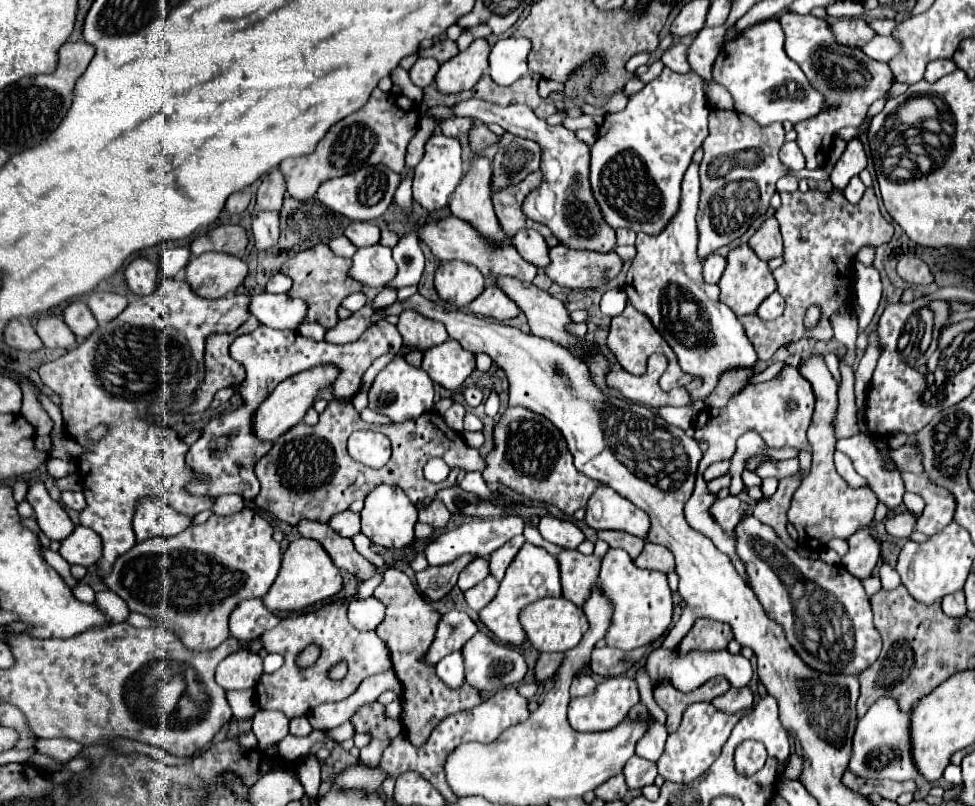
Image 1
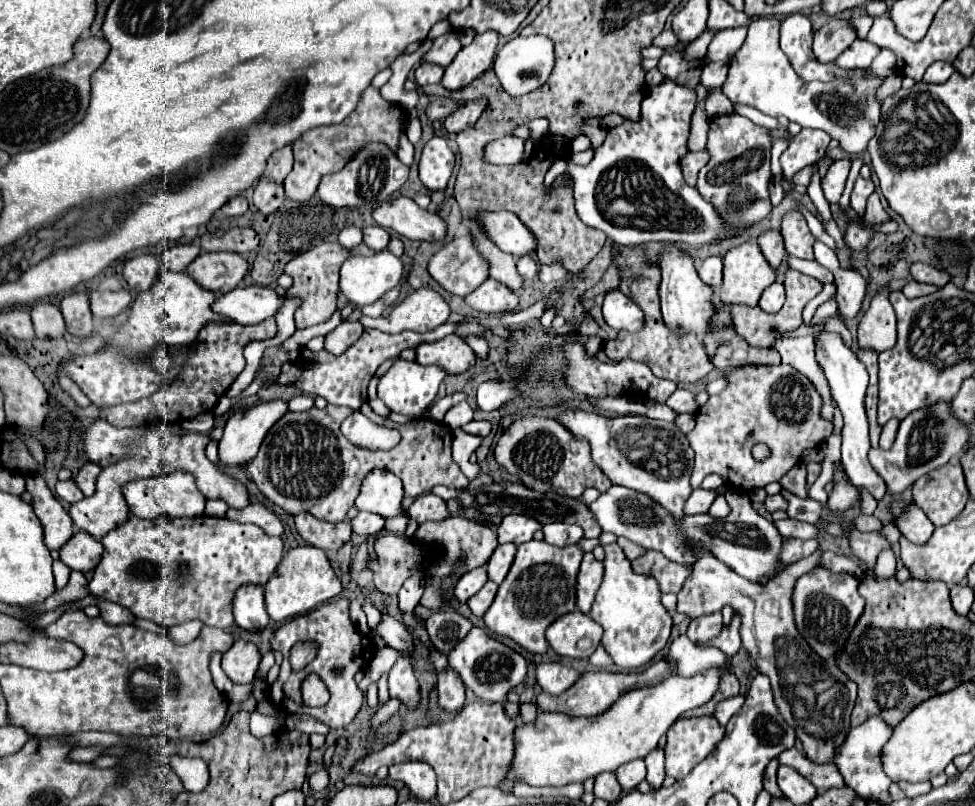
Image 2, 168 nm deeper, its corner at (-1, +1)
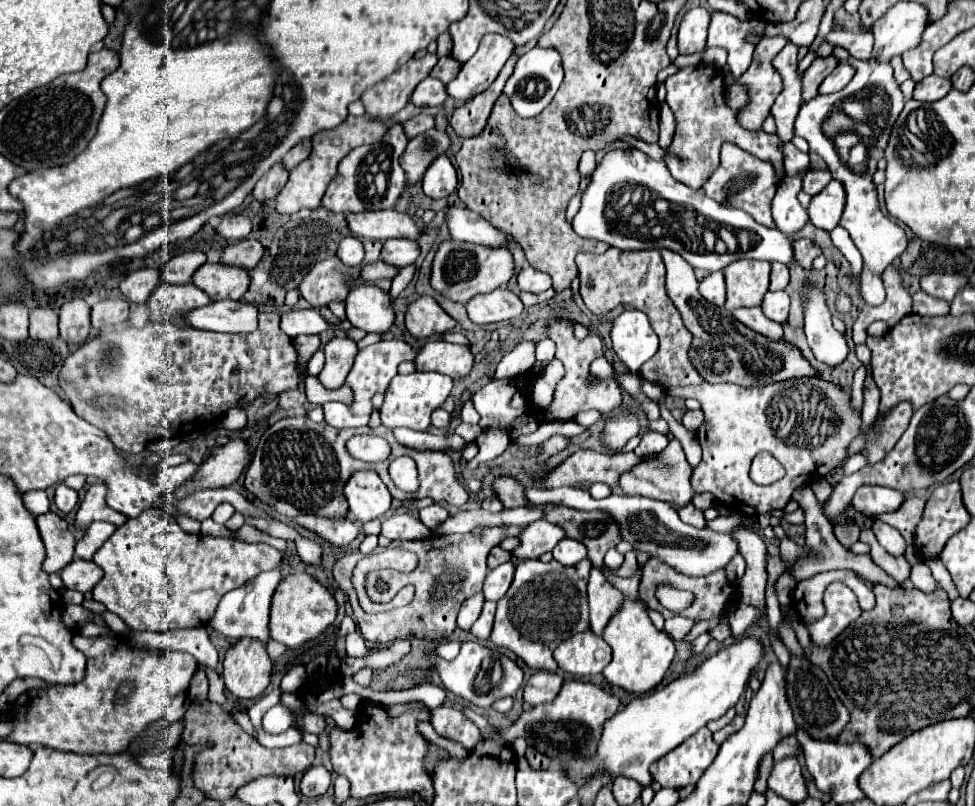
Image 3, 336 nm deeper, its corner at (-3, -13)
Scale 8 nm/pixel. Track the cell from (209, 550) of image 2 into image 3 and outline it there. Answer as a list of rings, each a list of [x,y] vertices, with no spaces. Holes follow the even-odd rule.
[[[151,508],[143,510],[139,518],[129,518],[123,526],[119,526],[93,556],[93,562],[105,572],[103,580],[93,588],[93,600],[105,604],[109,612],[117,614],[135,632],[163,632],[175,628],[205,626],[215,614],[219,600],[229,590],[243,586],[265,570],[277,568],[279,560],[279,550],[269,544],[249,544],[233,536],[189,534],[179,528],[173,516],[161,508]]]

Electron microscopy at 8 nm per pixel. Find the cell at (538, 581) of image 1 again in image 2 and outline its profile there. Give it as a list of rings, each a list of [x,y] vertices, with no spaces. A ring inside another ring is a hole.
[[[529,540],[517,548],[515,562],[499,586],[487,582],[475,596],[467,600],[467,606],[475,616],[483,616],[487,628],[499,636],[511,638],[529,652],[543,654],[547,650],[545,628],[559,616],[575,610],[575,576],[583,552],[579,546],[553,548],[543,540]]]

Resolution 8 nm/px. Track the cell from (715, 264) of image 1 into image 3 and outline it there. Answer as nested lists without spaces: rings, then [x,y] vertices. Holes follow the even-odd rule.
[[[711,272],[701,284],[699,284],[699,292],[701,296],[715,304],[715,306],[723,306],[725,304],[725,278],[721,272]]]

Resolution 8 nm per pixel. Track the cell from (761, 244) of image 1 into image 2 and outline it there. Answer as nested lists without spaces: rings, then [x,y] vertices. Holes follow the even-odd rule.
[[[767,230],[763,234],[759,234],[757,244],[765,256],[765,260],[771,264],[771,268],[777,268],[783,258],[785,258],[785,244],[783,244],[783,236],[779,230]]]

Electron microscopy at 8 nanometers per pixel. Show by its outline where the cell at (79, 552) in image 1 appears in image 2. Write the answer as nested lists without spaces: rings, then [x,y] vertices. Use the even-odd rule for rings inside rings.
[[[77,532],[75,536],[71,536],[71,540],[59,552],[61,552],[61,560],[71,570],[89,572],[99,564],[103,546],[97,538],[89,536],[87,532]]]

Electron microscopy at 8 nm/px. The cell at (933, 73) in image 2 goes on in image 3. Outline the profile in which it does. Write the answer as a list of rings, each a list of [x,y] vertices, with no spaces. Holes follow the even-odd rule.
[[[931,74],[931,76],[923,78],[921,82],[917,82],[917,86],[913,90],[913,100],[935,102],[935,100],[941,100],[949,90],[951,90],[949,78],[937,78]]]

